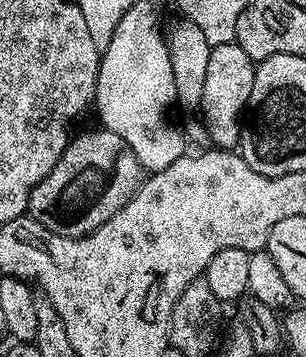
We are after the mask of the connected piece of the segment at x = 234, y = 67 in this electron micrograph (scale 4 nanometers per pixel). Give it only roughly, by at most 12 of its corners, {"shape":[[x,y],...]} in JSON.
{"shape":[[237,42],[211,49],[199,114],[233,149],[255,85]]}

